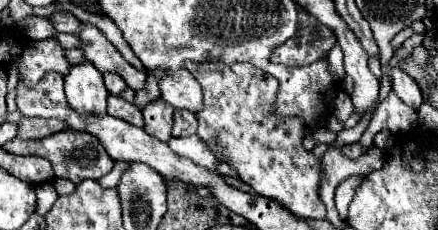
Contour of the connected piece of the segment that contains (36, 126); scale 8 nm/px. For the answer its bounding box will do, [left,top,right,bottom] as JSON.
[16,117,66,139]

